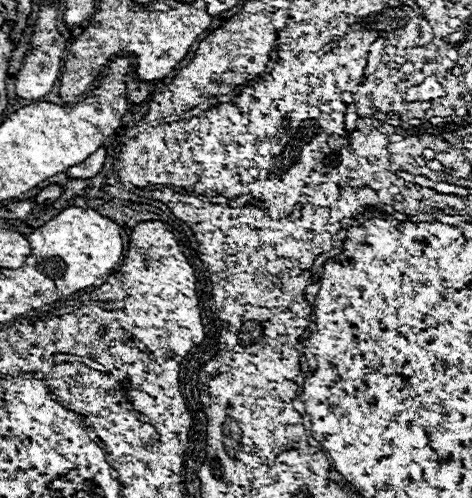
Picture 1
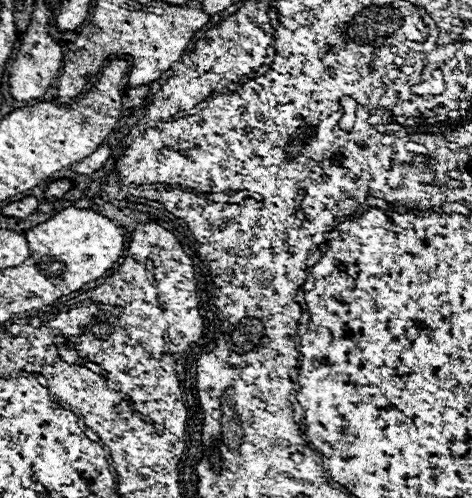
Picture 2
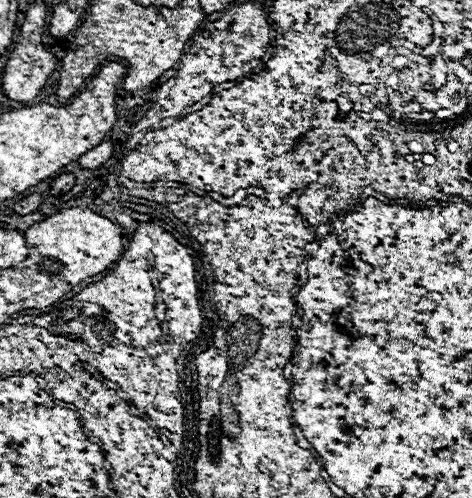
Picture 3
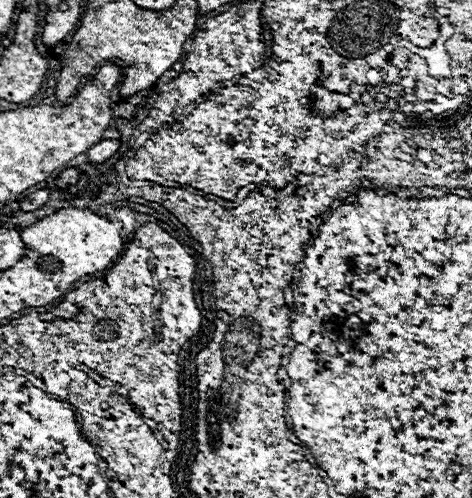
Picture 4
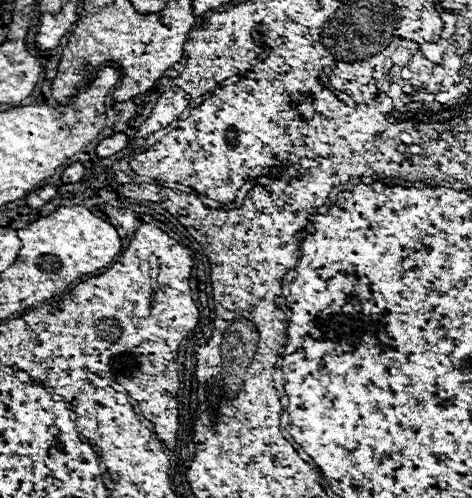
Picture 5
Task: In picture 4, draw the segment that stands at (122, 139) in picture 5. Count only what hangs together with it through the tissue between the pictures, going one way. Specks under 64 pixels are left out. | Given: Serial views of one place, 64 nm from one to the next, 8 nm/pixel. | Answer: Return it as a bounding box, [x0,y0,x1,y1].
[88,140,120,164]

